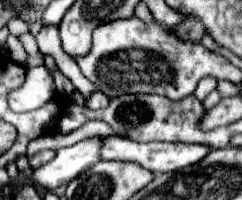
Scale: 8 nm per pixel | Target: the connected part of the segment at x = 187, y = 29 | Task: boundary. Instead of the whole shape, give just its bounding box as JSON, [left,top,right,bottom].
[172,17,206,41]

